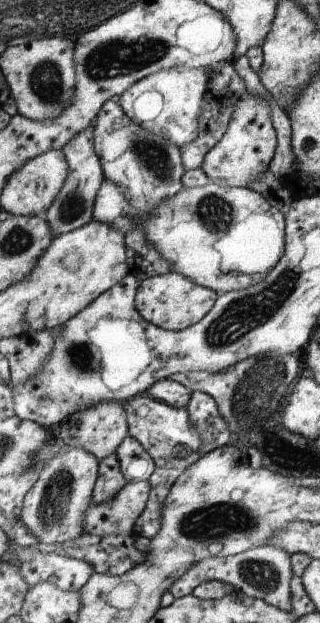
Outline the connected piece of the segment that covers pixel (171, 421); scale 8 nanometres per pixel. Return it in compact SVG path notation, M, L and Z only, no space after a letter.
M148 393L137 395L125 402L126 415L129 419L129 435L138 439L153 456L157 469L150 476L152 493L144 513L137 522L137 533L140 536L152 538L158 535L162 527L162 517L165 515L166 499L173 489L174 483L194 463L200 461L202 455L202 436L190 421L187 408L177 408L173 405L156 400Z

